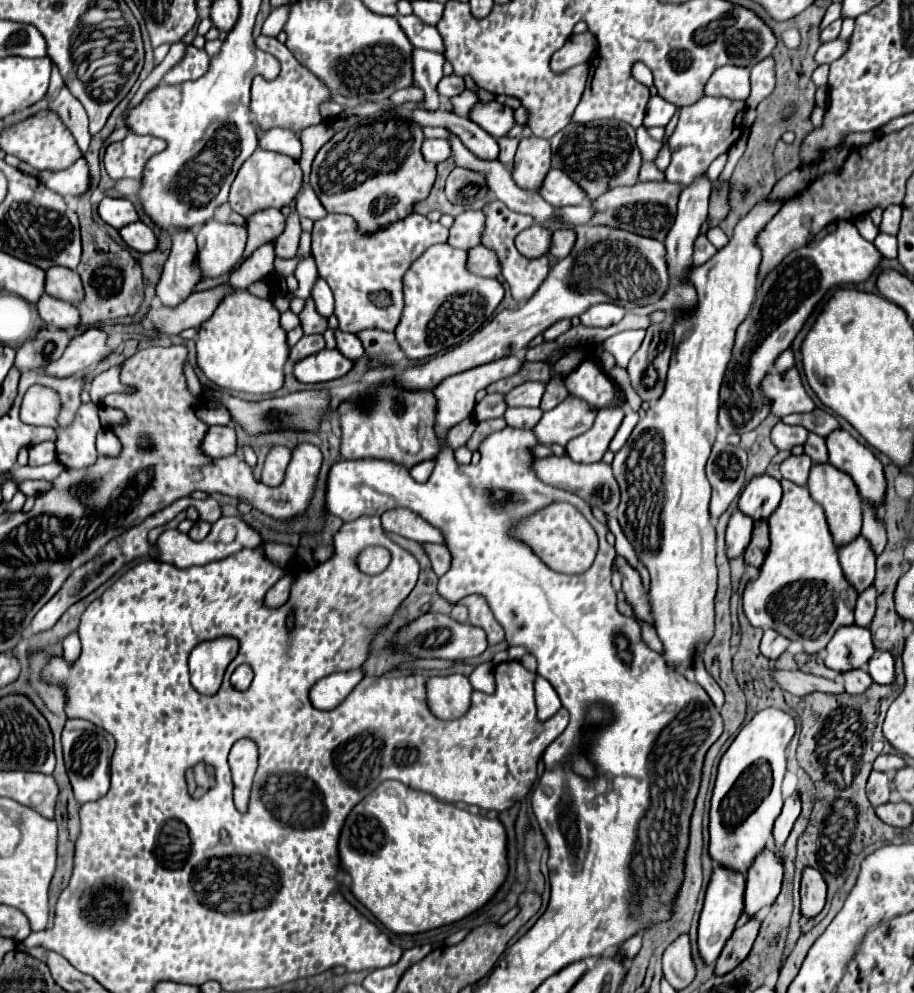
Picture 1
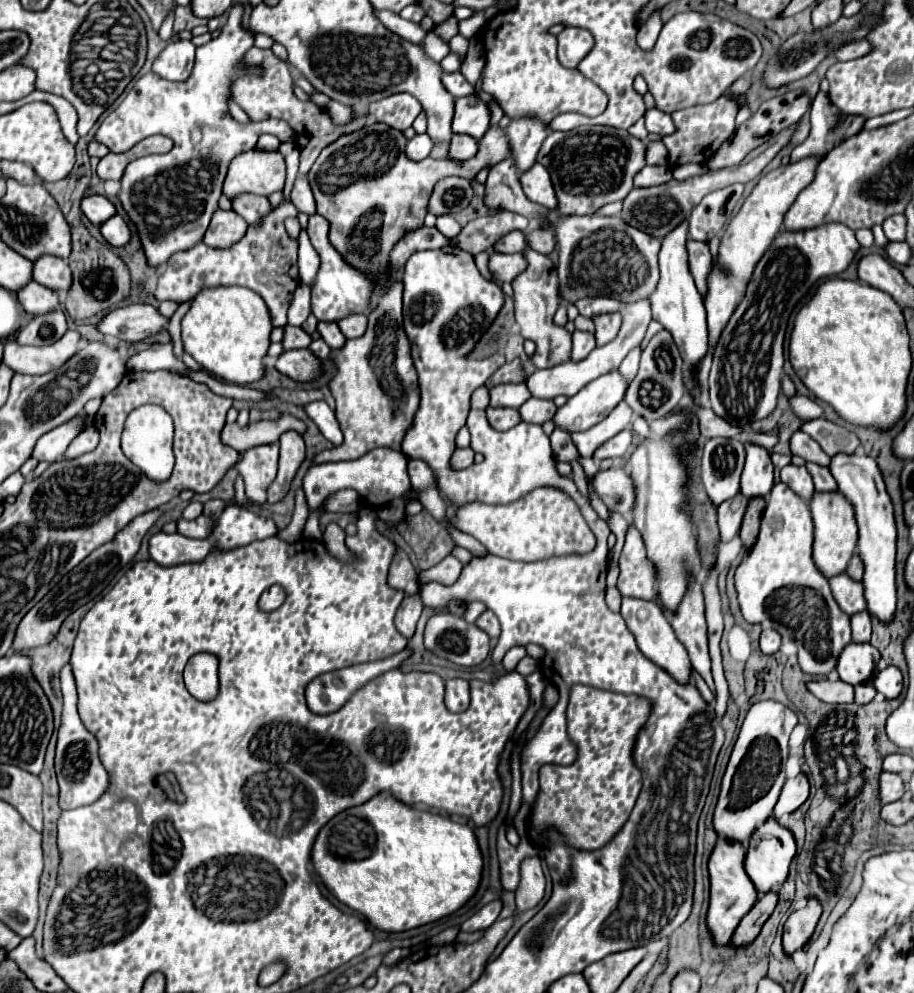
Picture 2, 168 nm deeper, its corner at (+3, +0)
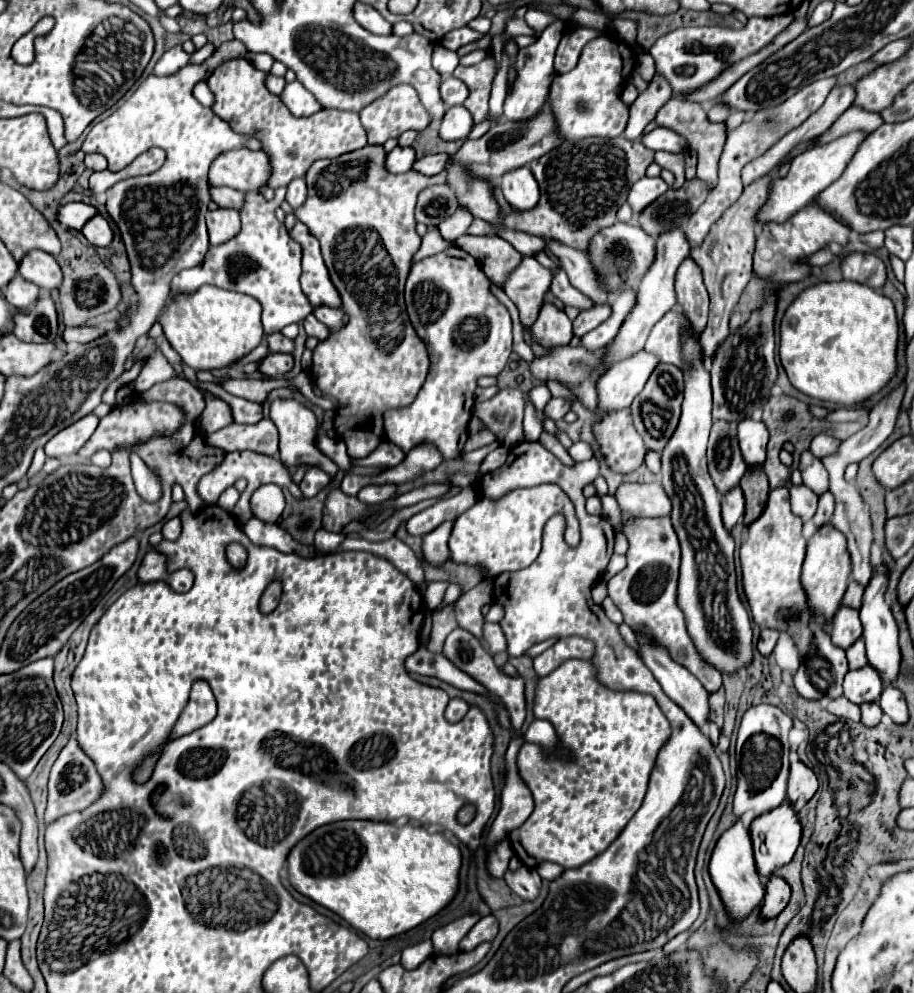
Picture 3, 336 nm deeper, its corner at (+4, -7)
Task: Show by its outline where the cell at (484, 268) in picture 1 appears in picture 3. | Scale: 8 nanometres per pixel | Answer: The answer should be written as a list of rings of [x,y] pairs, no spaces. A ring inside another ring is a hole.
[[[523,256],[519,268],[509,276],[505,294],[515,302],[523,326],[531,326],[537,320],[551,280],[553,272],[549,268],[543,268],[533,256]]]

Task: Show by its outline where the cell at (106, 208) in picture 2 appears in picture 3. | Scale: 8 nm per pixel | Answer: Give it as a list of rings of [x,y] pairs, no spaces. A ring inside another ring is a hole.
[[[69,202],[65,206],[59,208],[57,212],[57,220],[67,226],[69,230],[81,230],[83,224],[93,216],[97,214],[97,210],[89,204],[81,204],[81,202]]]

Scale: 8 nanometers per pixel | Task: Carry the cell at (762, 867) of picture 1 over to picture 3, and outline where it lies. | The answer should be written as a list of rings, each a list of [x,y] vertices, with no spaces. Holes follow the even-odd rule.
[[[783,802],[775,810],[769,810],[761,816],[757,816],[751,824],[751,838],[753,838],[753,848],[755,848],[757,870],[761,876],[771,876],[777,868],[789,864],[801,842],[801,822],[797,818],[793,804]]]

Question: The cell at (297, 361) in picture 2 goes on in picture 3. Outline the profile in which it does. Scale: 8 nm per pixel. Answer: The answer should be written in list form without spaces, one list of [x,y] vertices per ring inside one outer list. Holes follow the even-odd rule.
[[[267,354],[267,358],[263,358],[257,366],[257,370],[265,376],[283,376],[285,372],[289,372],[293,368],[293,356],[291,354]]]

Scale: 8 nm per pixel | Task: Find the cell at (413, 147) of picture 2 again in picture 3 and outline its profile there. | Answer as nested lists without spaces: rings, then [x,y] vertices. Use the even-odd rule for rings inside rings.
[[[393,148],[387,158],[385,158],[385,168],[391,172],[391,174],[403,174],[403,172],[409,172],[411,170],[411,164],[415,162],[415,150],[413,148]]]

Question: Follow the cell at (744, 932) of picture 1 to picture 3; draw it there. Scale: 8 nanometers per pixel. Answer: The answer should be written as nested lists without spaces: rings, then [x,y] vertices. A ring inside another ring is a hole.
[[[773,874],[773,878],[767,880],[765,890],[767,892],[765,892],[765,902],[763,902],[761,916],[763,918],[775,918],[775,916],[779,916],[779,912],[787,906],[789,898],[791,898],[789,884],[779,874]]]

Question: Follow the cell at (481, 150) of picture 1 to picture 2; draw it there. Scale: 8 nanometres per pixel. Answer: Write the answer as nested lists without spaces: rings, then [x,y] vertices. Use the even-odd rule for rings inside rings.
[[[456,135],[452,137],[452,143],[450,143],[450,157],[452,159],[472,159],[478,151],[478,139],[470,137],[470,135]]]

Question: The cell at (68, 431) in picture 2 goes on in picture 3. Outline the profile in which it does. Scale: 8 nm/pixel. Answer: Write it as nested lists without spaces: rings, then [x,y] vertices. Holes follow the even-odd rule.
[[[87,414],[85,418],[77,420],[73,426],[67,426],[59,434],[55,434],[47,444],[45,444],[45,454],[55,456],[55,458],[69,458],[79,452],[81,446],[91,438],[99,424],[99,418],[95,414]]]

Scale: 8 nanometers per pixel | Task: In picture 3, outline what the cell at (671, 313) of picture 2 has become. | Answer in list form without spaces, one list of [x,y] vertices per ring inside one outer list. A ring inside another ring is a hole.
[[[691,330],[683,338],[683,356],[687,360],[683,414],[675,434],[665,446],[661,460],[663,488],[673,502],[673,528],[681,544],[681,572],[677,584],[677,604],[685,614],[685,626],[703,662],[709,662],[721,674],[735,674],[753,662],[753,632],[747,610],[737,594],[737,574],[733,564],[733,538],[721,522],[721,494],[707,472],[707,438],[711,418],[709,372],[701,358],[701,346]]]

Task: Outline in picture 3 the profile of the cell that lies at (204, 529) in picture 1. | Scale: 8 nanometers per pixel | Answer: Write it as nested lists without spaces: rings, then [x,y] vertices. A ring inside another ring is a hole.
[[[179,518],[167,520],[165,526],[163,526],[163,530],[161,530],[161,534],[163,534],[163,538],[167,538],[167,540],[179,538],[179,534],[181,534],[181,520],[179,520]]]

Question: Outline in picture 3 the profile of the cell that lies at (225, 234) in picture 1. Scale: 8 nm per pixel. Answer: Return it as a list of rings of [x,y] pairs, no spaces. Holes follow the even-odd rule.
[[[217,208],[213,212],[207,212],[205,218],[207,218],[211,246],[217,246],[217,244],[223,244],[223,242],[231,240],[241,230],[241,220],[239,220],[237,210]]]

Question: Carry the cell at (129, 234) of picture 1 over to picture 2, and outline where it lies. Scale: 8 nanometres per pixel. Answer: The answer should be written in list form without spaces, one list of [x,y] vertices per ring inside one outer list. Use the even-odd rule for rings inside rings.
[[[114,215],[112,219],[108,219],[106,223],[100,225],[100,231],[104,235],[104,239],[114,245],[114,247],[124,247],[130,243],[132,239],[132,233],[130,233],[130,227],[126,225],[126,221],[120,217],[120,215]]]

